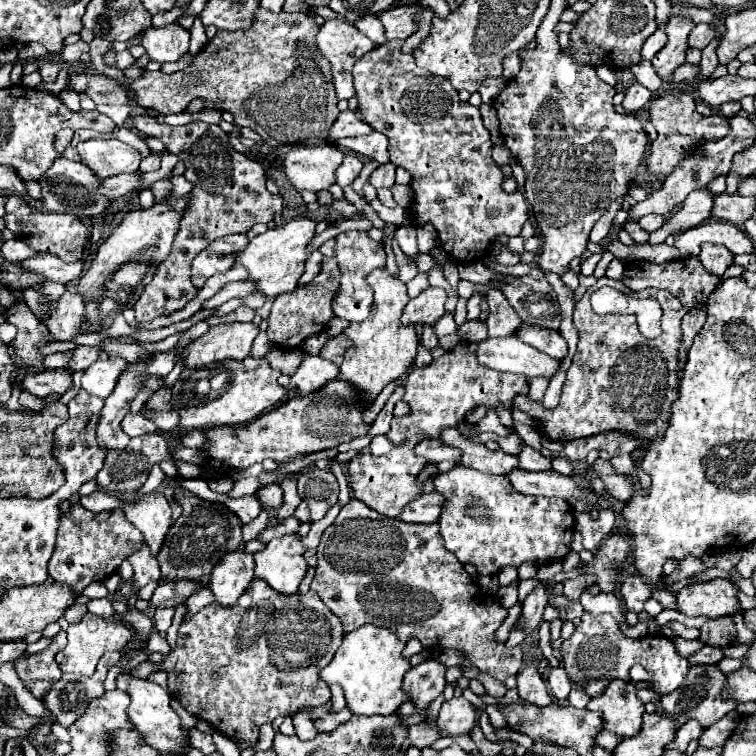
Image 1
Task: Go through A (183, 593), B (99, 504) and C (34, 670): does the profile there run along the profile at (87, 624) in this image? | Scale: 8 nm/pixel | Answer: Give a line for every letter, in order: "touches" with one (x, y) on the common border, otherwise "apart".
A: apart
B: apart
C: touches (61, 651)

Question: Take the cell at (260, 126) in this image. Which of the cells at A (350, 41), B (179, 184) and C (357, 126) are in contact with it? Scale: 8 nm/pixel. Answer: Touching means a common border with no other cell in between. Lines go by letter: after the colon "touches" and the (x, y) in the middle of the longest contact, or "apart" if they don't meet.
A: touches (327, 62)
B: apart
C: touches (331, 125)

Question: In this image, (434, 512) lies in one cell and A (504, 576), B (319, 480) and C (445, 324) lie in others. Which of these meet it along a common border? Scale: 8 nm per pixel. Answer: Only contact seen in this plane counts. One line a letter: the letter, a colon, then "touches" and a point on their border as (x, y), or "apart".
A: apart
B: apart
C: apart

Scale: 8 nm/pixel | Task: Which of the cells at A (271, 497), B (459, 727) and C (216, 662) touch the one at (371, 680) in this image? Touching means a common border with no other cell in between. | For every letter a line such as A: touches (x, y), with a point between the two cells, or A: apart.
A: apart
B: apart
C: touches (330, 662)

